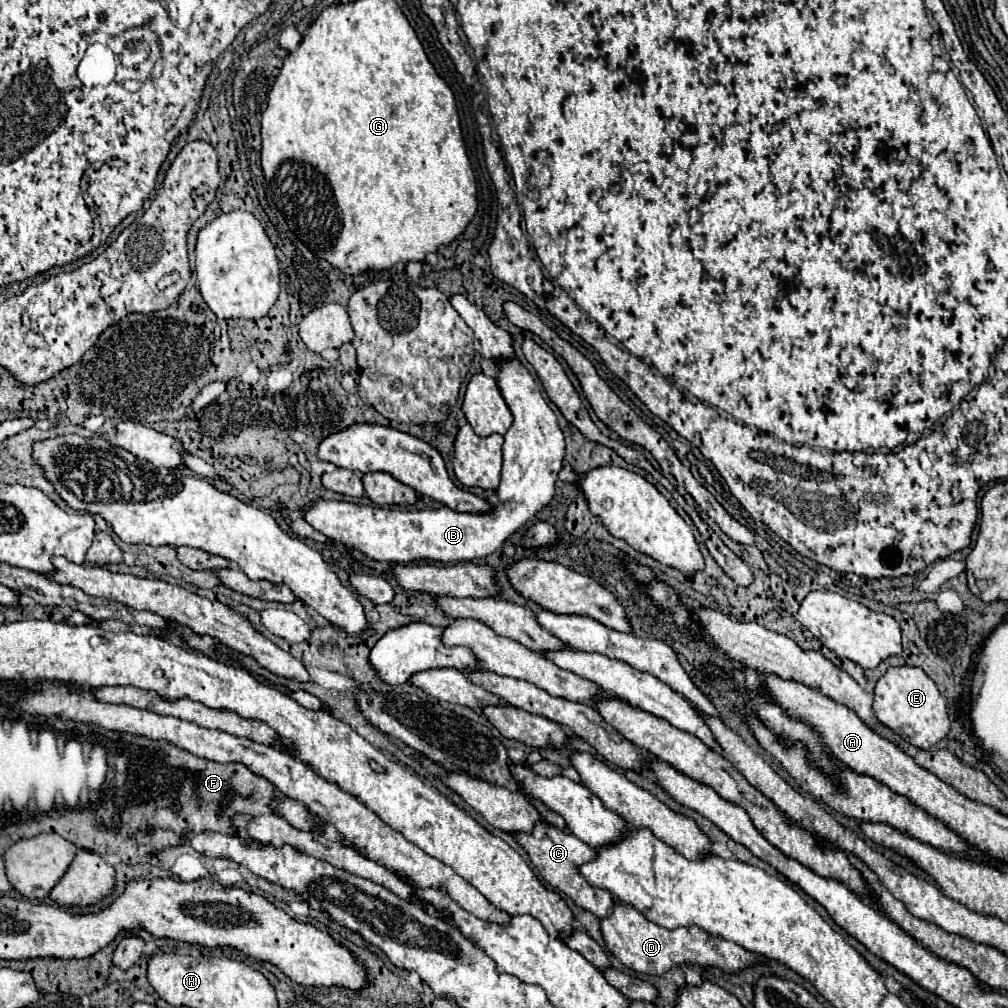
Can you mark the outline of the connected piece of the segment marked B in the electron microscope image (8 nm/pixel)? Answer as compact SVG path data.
M457 293L449 297L453 309L465 319L465 323L475 333L475 349L487 359L495 361L497 367L497 387L513 413L513 425L505 433L503 443L503 471L501 483L497 487L499 505L489 515L463 515L449 507L437 511L405 511L405 509L383 509L383 507L363 507L349 501L311 501L309 509L303 511L303 519L347 549L359 551L375 561L383 563L411 563L417 559L431 559L439 563L461 563L479 557L487 557L497 551L503 541L515 533L523 523L527 523L541 507L545 507L553 493L557 473L563 467L565 441L559 429L557 417L543 399L531 373L513 357L511 335L497 327L481 307L469 301L465 295Z

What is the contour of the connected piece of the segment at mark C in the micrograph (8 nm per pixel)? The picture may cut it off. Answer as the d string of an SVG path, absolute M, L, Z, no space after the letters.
M537 821L531 833L511 833L511 835L515 837L515 841L517 841L521 847L525 847L525 851L529 853L529 859L531 859L531 863L535 865L535 869L539 871L539 875L541 875L553 889L565 893L567 897L573 899L575 905L579 905L579 907L591 911L591 913L597 915L597 917L609 915L609 911L611 911L611 907L613 907L613 903L615 903L613 897L611 897L607 891L601 891L601 889L591 887L591 885L577 873L577 867L579 867L581 863L595 859L595 851L593 851L587 843L579 841L573 833L561 831L561 829L557 829L557 827L553 827L553 825L545 823L545 821Z

